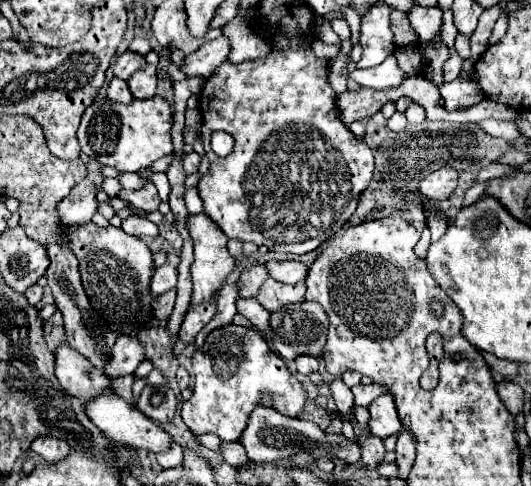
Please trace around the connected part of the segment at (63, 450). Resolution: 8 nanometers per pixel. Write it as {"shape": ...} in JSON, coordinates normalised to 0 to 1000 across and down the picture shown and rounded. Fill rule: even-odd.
{"shape":[[[75,895],[68,899],[68,907],[60,912],[60,928],[68,928],[83,949],[90,953],[105,953],[105,949],[117,949],[128,928],[132,928],[132,916],[124,907],[113,907],[105,899],[94,899],[94,895]]]}

